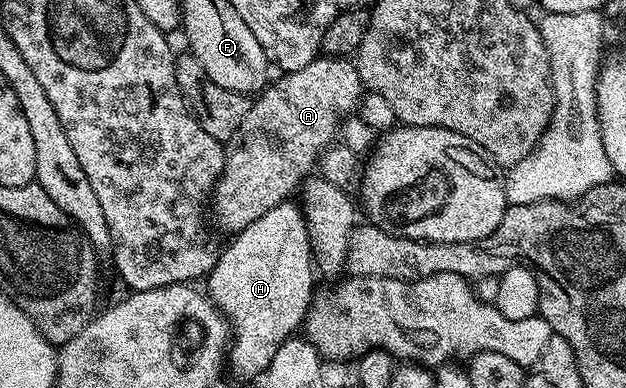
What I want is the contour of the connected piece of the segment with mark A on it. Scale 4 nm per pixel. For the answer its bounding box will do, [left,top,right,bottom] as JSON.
[210,58,362,234]

